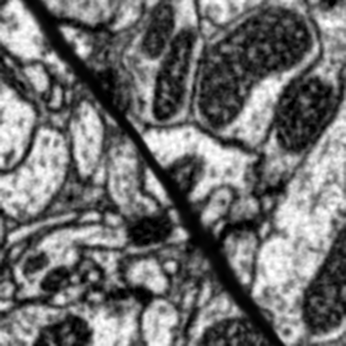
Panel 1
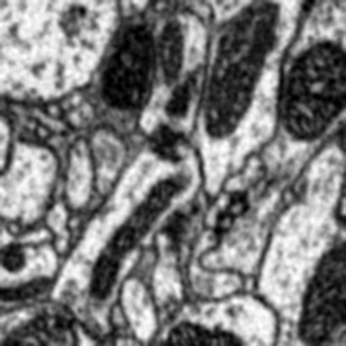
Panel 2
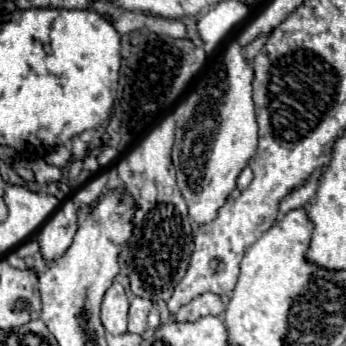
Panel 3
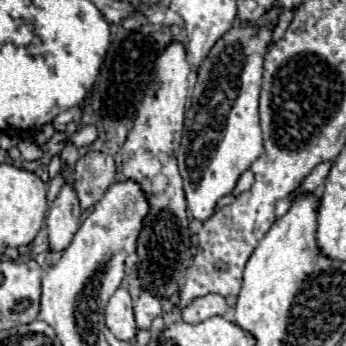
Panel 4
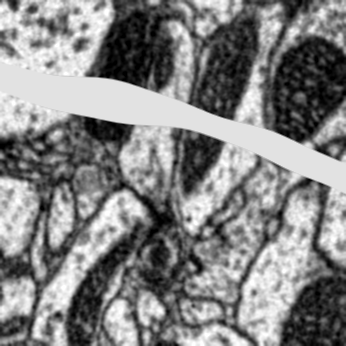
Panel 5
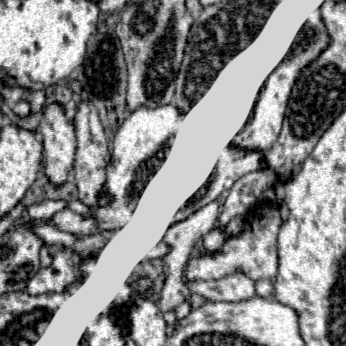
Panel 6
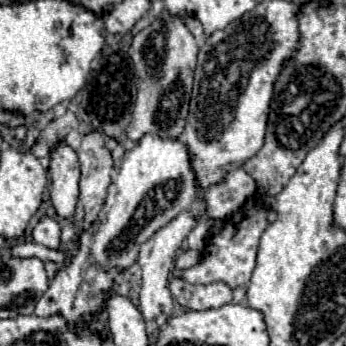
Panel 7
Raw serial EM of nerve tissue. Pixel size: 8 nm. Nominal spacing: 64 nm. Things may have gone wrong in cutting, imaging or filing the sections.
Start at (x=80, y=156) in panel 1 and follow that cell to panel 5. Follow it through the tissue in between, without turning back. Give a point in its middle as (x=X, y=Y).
(x=61, y=223)

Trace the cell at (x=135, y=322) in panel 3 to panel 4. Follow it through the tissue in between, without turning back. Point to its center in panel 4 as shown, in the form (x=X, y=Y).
(x=149, y=305)

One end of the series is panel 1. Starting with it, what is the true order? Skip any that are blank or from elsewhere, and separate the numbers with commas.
1, 6, 7, 2, 5, 4, 3

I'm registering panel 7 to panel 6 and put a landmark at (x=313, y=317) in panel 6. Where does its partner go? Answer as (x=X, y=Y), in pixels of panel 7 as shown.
(x=282, y=314)

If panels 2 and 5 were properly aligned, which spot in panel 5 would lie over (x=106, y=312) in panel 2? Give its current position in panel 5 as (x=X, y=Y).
(x=89, y=338)

